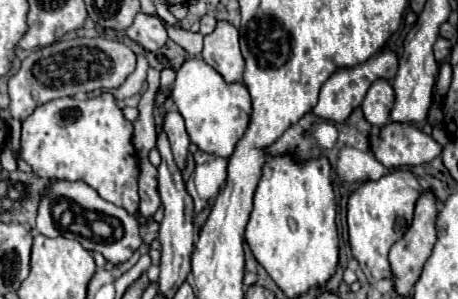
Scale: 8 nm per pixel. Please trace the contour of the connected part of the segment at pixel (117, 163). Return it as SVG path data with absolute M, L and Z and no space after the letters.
M113 95L93 99L61 97L37 107L33 115L23 121L19 157L43 179L83 181L105 201L137 215L139 167L131 145L131 133L133 125L123 117Z

